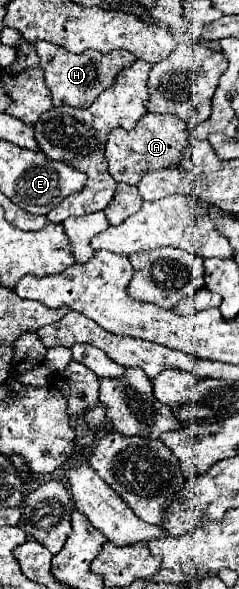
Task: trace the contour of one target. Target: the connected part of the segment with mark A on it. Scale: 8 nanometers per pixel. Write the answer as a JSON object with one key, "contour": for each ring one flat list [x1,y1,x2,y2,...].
{"contour":[[144,114,140,118,140,126,132,132,114,130,108,134,106,142,106,160,110,176,116,182,124,182,136,186,140,178,156,168,176,166,182,158,182,150,188,146,188,130,186,122,178,116,170,114]]}

